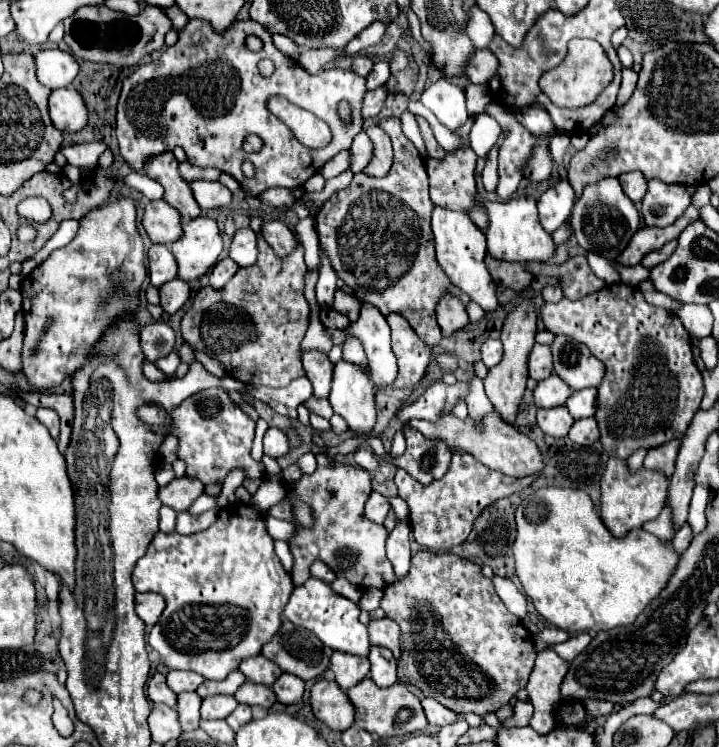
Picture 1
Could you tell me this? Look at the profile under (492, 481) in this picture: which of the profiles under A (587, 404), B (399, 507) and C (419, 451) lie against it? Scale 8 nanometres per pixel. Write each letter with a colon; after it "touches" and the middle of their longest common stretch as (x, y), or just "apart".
A: apart
B: touches (406, 504)
C: touches (432, 481)

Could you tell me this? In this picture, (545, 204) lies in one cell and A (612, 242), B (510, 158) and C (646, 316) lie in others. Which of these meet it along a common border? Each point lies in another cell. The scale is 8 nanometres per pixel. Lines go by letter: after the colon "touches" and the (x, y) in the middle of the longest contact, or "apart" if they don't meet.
A: touches (572, 208)
B: apart
C: apart

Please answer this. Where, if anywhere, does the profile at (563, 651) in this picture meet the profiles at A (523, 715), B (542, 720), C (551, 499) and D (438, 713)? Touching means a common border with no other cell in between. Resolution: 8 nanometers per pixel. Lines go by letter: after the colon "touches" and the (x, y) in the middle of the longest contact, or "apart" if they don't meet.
A: apart
B: touches (559, 656)
C: touches (579, 633)
D: apart

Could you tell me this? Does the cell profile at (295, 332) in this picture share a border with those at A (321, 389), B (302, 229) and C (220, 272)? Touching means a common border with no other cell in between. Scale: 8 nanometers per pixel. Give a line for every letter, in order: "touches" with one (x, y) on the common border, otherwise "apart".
A: touches (302, 364)
B: touches (303, 255)
C: touches (226, 283)

